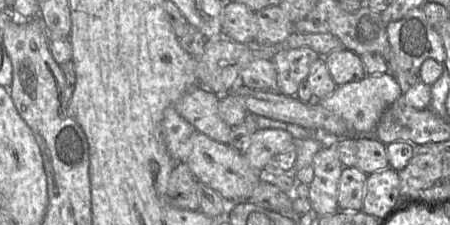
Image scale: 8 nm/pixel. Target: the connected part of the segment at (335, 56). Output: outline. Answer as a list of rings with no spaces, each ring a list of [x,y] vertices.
[[[334,51],[326,55],[324,60],[337,86],[357,82],[367,76],[361,57],[353,51]]]

